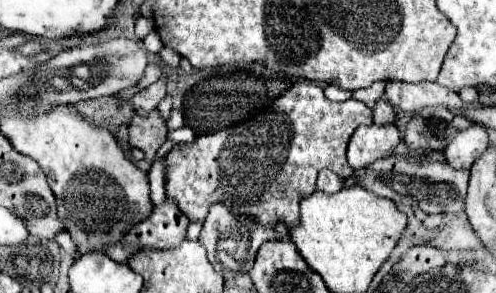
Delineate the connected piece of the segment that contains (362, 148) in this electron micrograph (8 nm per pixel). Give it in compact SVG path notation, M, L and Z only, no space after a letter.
M395 124L359 126L349 140L347 162L353 170L363 170L375 160L391 156L399 142L401 138Z

